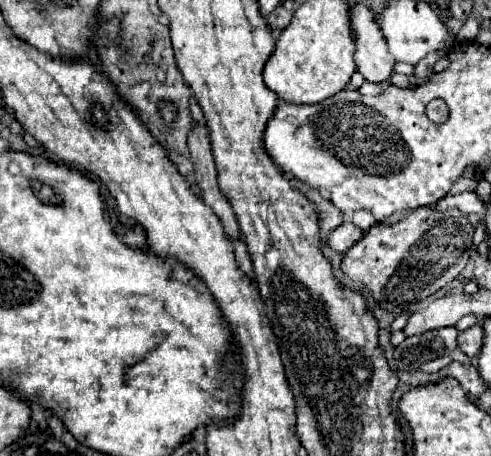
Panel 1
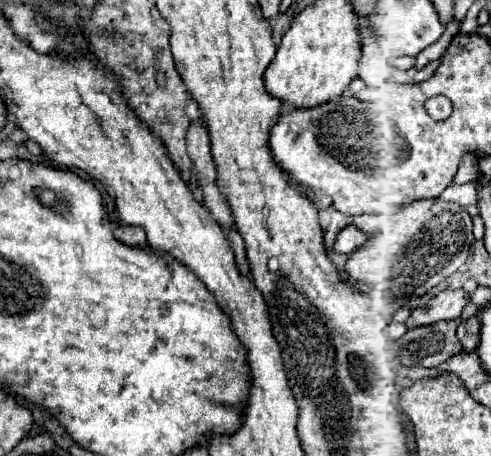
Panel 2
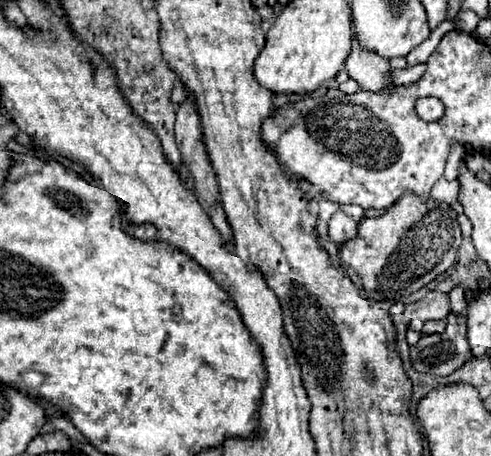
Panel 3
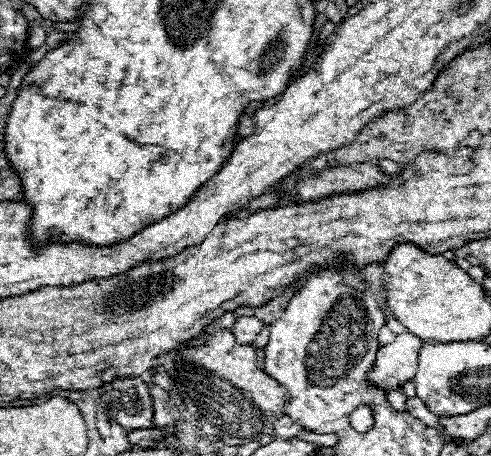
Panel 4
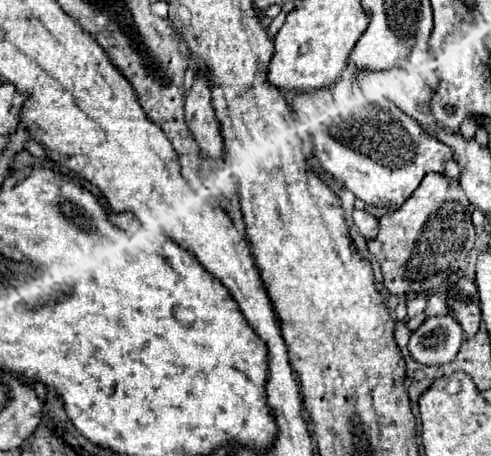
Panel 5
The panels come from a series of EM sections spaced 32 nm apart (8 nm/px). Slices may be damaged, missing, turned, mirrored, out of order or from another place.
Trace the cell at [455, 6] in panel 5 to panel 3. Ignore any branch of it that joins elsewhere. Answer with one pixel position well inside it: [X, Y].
[436, 4]

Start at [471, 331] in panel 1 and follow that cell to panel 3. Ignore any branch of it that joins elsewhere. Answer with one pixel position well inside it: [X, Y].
[457, 329]

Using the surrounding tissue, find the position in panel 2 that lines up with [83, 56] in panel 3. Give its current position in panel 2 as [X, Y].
[94, 65]

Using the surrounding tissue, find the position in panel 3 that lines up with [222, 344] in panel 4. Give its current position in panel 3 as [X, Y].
[360, 251]

